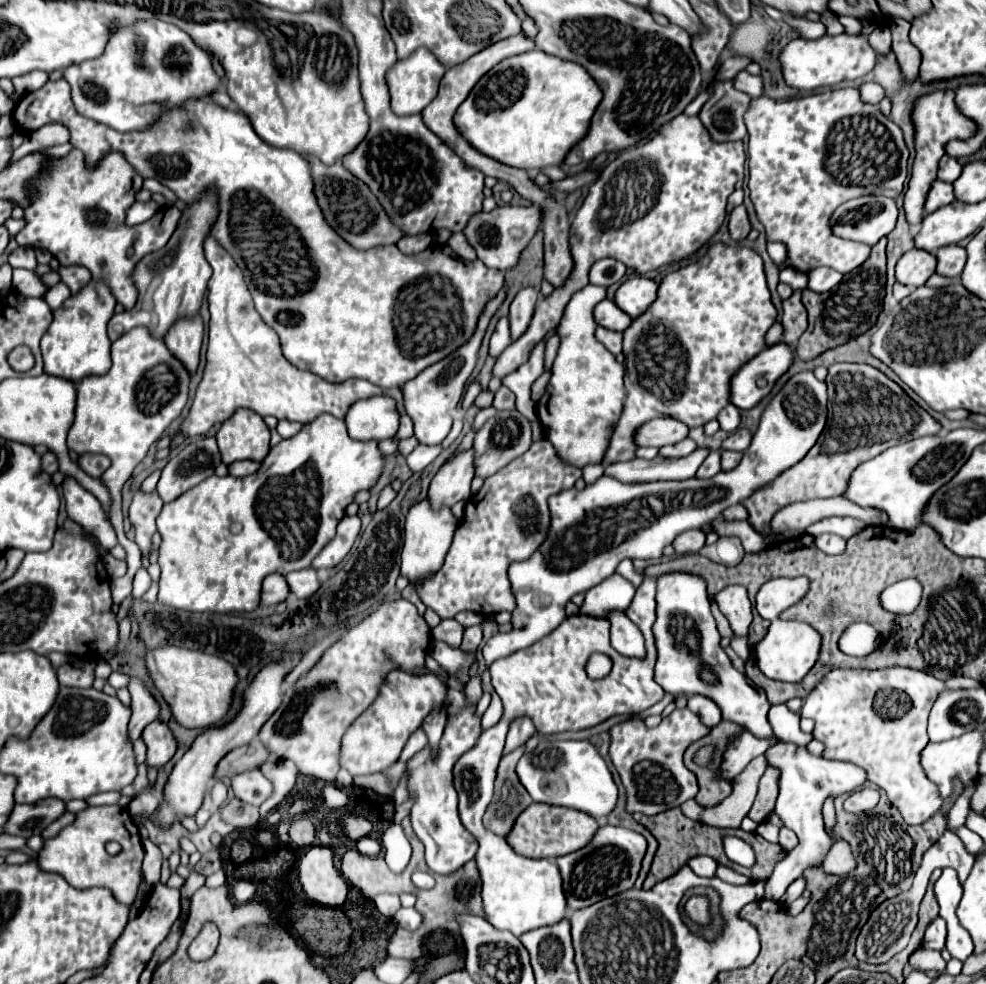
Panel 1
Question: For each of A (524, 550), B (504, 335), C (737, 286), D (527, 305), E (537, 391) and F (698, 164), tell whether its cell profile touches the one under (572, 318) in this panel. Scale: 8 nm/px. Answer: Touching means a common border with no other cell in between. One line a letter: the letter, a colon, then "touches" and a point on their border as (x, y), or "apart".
A: touches (559, 454)
B: apart
C: touches (621, 408)
D: apart
E: touches (546, 386)
F: touches (568, 302)

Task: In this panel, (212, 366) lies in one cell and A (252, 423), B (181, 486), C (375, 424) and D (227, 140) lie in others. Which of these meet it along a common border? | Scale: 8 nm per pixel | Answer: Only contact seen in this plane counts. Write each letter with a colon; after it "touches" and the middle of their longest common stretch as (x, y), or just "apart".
A: touches (243, 407)
B: touches (197, 437)
C: touches (360, 400)
D: touches (277, 333)

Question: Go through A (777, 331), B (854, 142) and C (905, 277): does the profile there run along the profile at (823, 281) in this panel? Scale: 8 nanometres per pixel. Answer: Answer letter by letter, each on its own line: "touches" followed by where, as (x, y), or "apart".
A: apart
B: touches (828, 267)
C: apart

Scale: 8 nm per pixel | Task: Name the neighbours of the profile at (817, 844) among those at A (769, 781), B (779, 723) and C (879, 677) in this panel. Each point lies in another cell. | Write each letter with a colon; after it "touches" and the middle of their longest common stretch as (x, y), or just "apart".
A: touches (777, 784)
B: touches (790, 742)
C: touches (849, 762)

